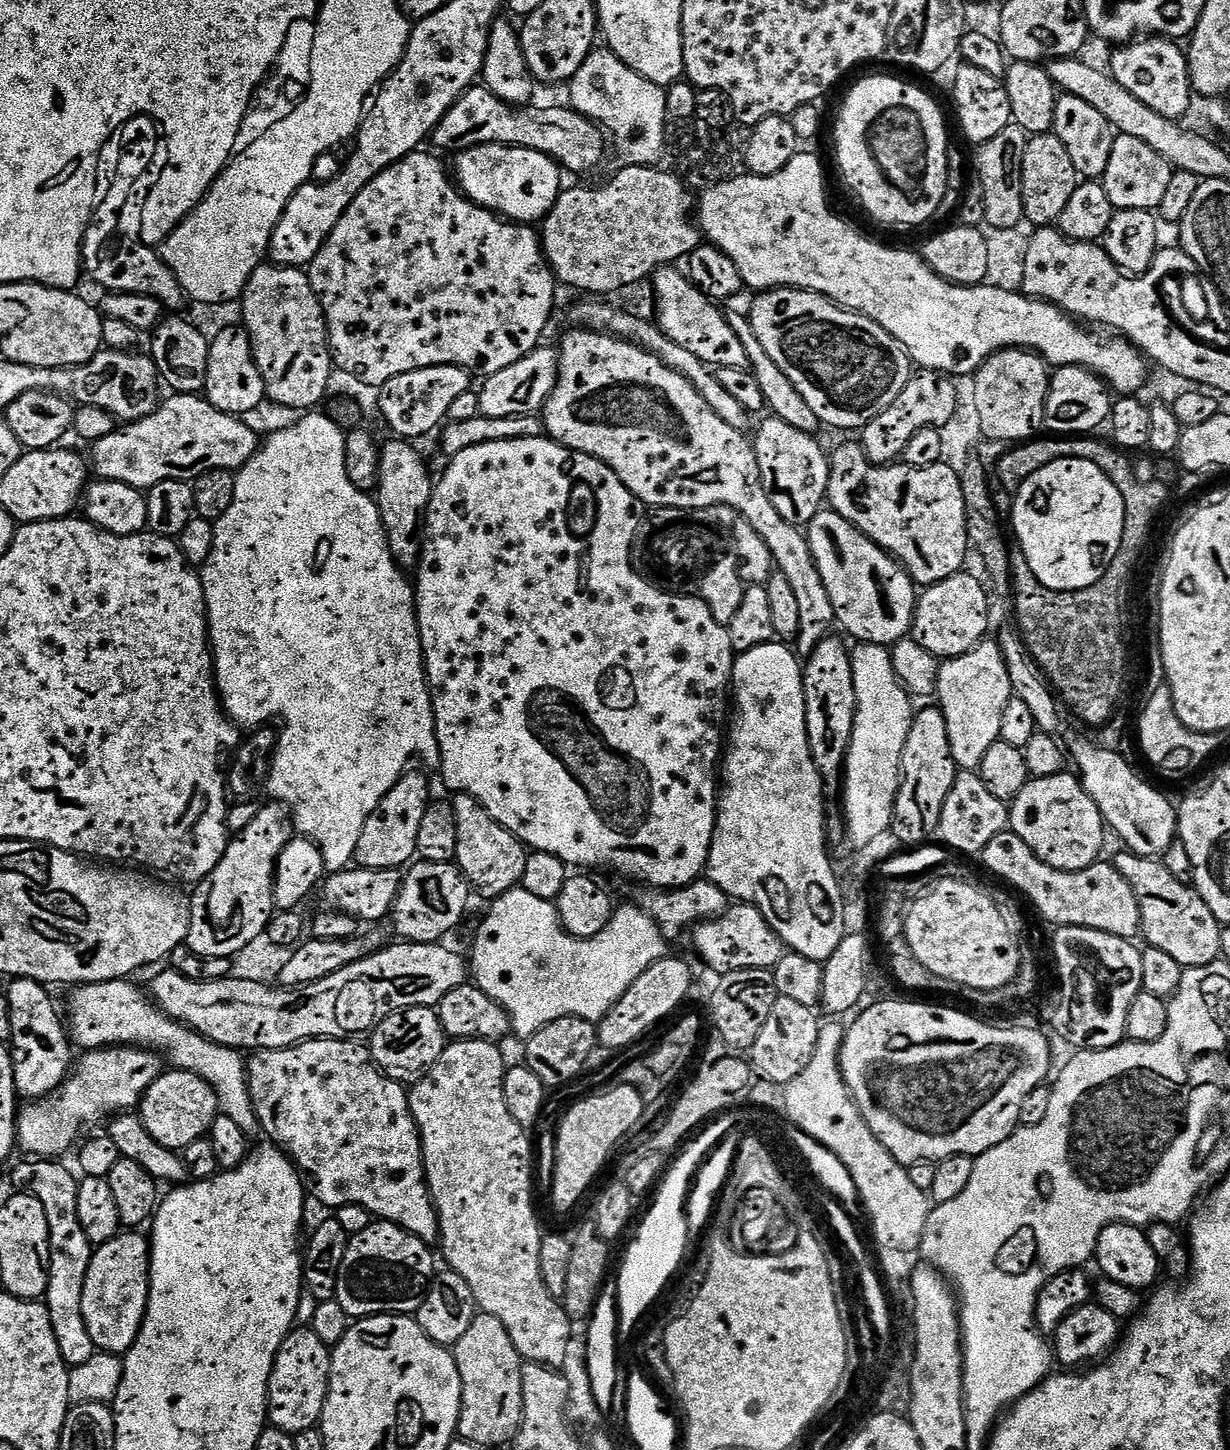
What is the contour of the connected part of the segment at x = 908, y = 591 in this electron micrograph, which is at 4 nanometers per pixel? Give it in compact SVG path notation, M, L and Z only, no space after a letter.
M828 508L807 525L806 535L834 606L836 621L856 641L889 647L911 633L918 588L899 561L858 531L848 519Z

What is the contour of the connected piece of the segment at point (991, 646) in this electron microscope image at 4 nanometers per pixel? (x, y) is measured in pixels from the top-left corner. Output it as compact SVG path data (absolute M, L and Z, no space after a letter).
M985 638L974 650L945 659L940 666L935 699L947 720L957 769L979 769L982 758L986 758L986 750L1000 739L1004 711L1014 699L1012 673L1008 671L1008 662L999 643Z

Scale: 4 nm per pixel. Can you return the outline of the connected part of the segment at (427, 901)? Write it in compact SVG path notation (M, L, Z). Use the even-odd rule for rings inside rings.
M429 860L413 863L403 873L400 893L390 913L390 920L396 923L396 932L400 935L397 937L413 944L443 941L447 932L452 932L459 926L460 919L468 908L468 896L470 897L468 879L455 863L435 864Z

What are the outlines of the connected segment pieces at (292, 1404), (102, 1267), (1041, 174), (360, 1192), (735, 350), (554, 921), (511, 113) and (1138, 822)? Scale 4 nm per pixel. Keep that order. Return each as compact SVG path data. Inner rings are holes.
M297 1327L286 1339L276 1356L276 1365L272 1367L272 1377L268 1383L268 1415L271 1427L281 1428L283 1432L305 1432L319 1425L324 1407L328 1401L328 1390L333 1383L332 1352L330 1348L318 1338L311 1327Z
M136 1230L121 1231L110 1242L99 1245L93 1251L90 1270L84 1283L82 1296L82 1312L86 1318L86 1328L94 1338L97 1349L101 1353L126 1354L140 1337L140 1328L144 1324L144 1316L148 1313L148 1286L150 1283L150 1240L147 1235L139 1236Z
M1052 132L1033 135L1028 142L1028 153L1022 174L1022 198L1024 199L1024 219L1032 226L1052 226L1070 206L1074 190L1082 183L1082 177L1074 166L1070 150Z
M355 1039L347 1040L306 1040L302 1044L295 1044L293 1048L279 1048L278 1050L262 1050L253 1052L247 1057L248 1085L252 1091L253 1101L260 1099L269 1092L272 1096L280 1096L276 1104L276 1117L272 1120L272 1136L279 1147L283 1148L298 1165L301 1173L310 1181L310 1188L316 1191L316 1196L331 1210L339 1210L348 1204L360 1204L367 1212L371 1212L376 1220L389 1220L402 1226L410 1234L414 1234L425 1244L432 1246L440 1239L440 1219L436 1217L436 1206L432 1202L432 1194L428 1190L428 1180L424 1176L424 1151L420 1145L420 1129L416 1127L416 1119L408 1105L409 1089L399 1080L391 1080L384 1075L373 1060L371 1051L364 1048Z
M669 266L656 271L656 315L658 325L670 339L685 350L690 350L695 358L713 369L742 368L747 369L746 349L739 340L739 335L732 329L727 315L718 309L717 301L697 288L691 279L679 267Z
M523 886L511 888L491 901L489 908L492 909L485 914L476 932L472 960L470 956L470 972L476 987L508 1011L512 1017L512 1032L521 1038L530 1037L550 1022L558 1022L558 1018L567 1016L593 1022L603 1020L604 1015L620 1001L622 994L634 986L637 978L665 955L666 941L660 928L643 908L632 904L625 908L617 907L606 930L589 940L580 940L564 929L553 901L534 898L534 894L527 892Z
M473 86L442 118L432 133L431 143L451 154L483 144L513 144L516 148L533 148L555 160L561 169L592 172L604 160L604 136L595 120L587 120L571 106L536 108L508 104L498 94L483 86Z
M1076 740L1070 744L1070 760L1077 764L1078 775L1090 798L1104 815L1105 825L1124 839L1129 852L1153 858L1163 857L1171 844L1178 840L1178 808L1171 804L1152 784L1147 784L1120 752L1102 748L1091 740Z

